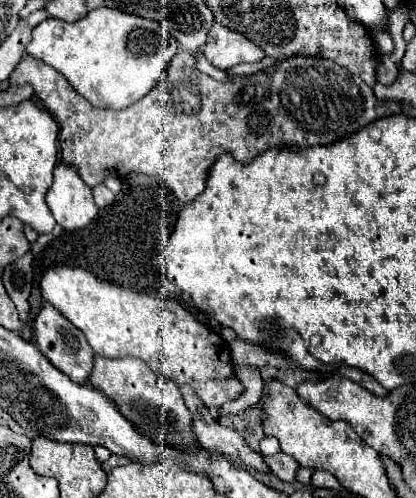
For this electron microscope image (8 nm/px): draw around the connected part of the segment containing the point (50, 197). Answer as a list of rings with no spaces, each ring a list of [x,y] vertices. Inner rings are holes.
[[[59,163],[55,167],[53,185],[47,191],[47,205],[55,221],[65,231],[87,227],[99,211],[93,201],[91,187],[83,183],[75,167],[69,167],[65,163]]]

